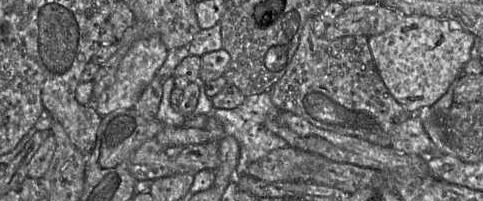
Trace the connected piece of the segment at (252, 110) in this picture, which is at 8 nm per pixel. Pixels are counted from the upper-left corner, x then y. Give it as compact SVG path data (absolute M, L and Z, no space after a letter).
M269 91L248 96L240 106L233 109L214 109L212 115L222 124L225 135L234 137L240 145L236 176L246 175L246 169L251 163L265 157L271 151L288 146L283 138L271 133L264 126L266 119L275 119L280 111L272 103Z

